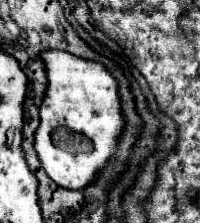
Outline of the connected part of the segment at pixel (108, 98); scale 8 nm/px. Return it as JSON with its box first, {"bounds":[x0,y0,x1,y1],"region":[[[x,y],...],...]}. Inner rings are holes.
{"bounds":[33,50,125,190],"region":[[[43,50],[37,54],[37,58],[45,66],[47,90],[39,106],[39,128],[35,130],[33,146],[35,146],[39,162],[43,164],[43,170],[57,186],[79,190],[87,186],[93,180],[93,174],[111,158],[117,144],[117,136],[125,124],[121,116],[121,106],[119,106],[117,82],[103,68],[103,64],[81,60],[63,50]],[[59,130],[67,130],[67,146],[65,146],[65,138],[59,138]]]}

